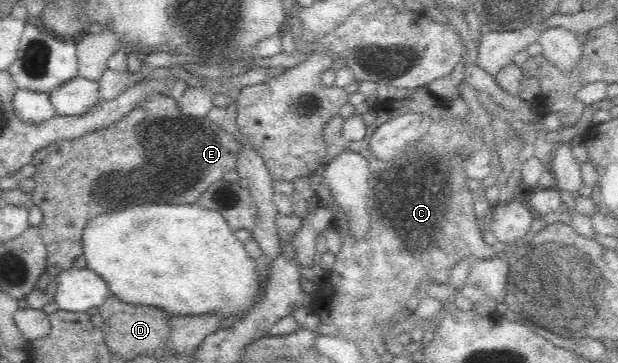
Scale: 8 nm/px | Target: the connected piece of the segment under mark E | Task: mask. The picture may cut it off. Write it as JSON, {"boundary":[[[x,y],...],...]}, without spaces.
{"boundary":[[[154,94],[114,125],[85,133],[76,139],[52,142],[46,148],[47,156],[44,161],[35,166],[32,176],[35,185],[30,191],[31,203],[37,205],[43,213],[43,219],[38,226],[42,241],[47,248],[45,273],[51,279],[56,279],[63,269],[86,268],[82,233],[86,223],[96,215],[118,211],[128,205],[164,203],[170,201],[174,193],[184,195],[182,199],[178,199],[180,203],[197,201],[209,185],[214,181],[222,180],[222,175],[226,171],[230,169],[236,171],[241,149],[241,140],[234,134],[228,134],[220,126],[210,123],[207,117],[183,115],[177,101],[172,97]]]}

